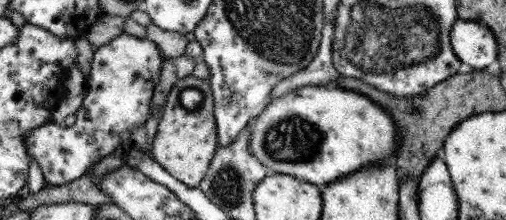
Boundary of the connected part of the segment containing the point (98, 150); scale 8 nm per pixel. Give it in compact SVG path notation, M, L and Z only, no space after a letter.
M125 32L94 51L87 94L76 112L75 123L69 127L48 123L31 130L24 140L28 154L42 168L49 187L68 185L87 174L93 162L123 146L131 130L147 120L165 58L152 39L137 40Z

